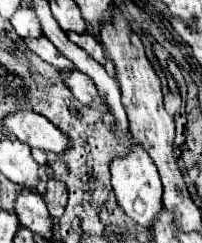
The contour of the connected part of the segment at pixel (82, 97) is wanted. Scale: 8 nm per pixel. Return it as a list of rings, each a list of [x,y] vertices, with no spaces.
[[[78,69],[64,71],[64,75],[66,75],[64,83],[70,87],[70,91],[80,103],[92,103],[92,101],[102,103],[102,95],[98,95],[98,89],[94,87],[94,81],[88,79],[88,75],[82,75]]]

